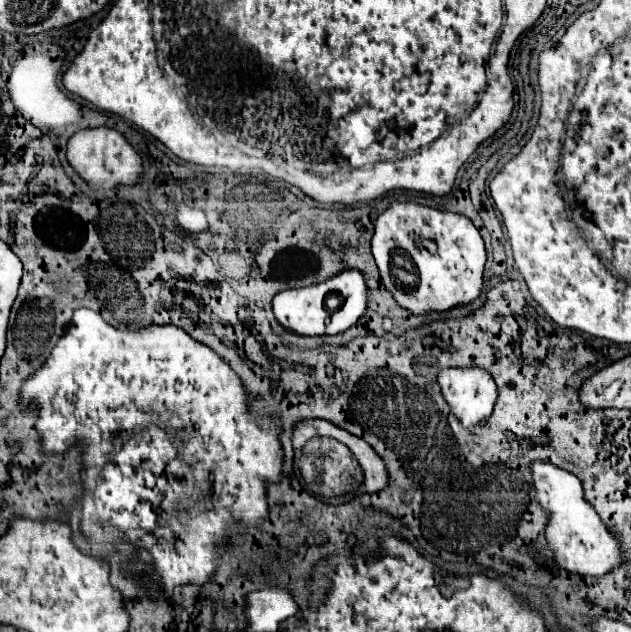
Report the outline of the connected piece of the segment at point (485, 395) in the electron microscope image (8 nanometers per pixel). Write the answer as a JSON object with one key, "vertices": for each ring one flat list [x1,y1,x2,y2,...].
{"vertices":[[446,367,438,373,438,385,442,391,444,401,448,403,450,411,460,423,472,427,480,421,490,417,494,411,494,405,498,401,498,387,494,377,484,367]]}

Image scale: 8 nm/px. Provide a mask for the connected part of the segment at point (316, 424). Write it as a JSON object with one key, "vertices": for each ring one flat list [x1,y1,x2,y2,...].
{"vertices":[[310,419,310,421,304,421,304,423,296,425,296,429,294,429,294,439,292,439,292,443,294,443,296,459,300,457,300,449,304,447,304,443,306,443,310,437,322,437,322,435,318,435,318,431,320,431,320,419]]}

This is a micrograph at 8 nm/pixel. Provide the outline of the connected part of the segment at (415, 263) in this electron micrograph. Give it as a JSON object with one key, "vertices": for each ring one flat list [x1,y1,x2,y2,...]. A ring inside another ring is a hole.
{"vertices":[[396,201,376,219,374,229,372,255,380,269,382,283,410,313,446,311,470,303,480,295,486,249,478,229,466,215],[418,239,434,241,438,245,436,253,418,245]]}

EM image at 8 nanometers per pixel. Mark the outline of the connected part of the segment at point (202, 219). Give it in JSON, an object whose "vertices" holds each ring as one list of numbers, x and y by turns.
{"vertices":[[178,203,176,207,176,221,188,233,202,233,208,229,208,219,202,209,196,209,188,203]]}

